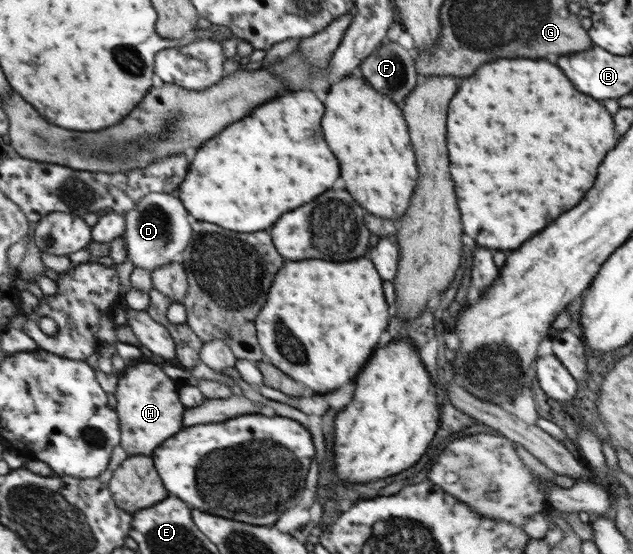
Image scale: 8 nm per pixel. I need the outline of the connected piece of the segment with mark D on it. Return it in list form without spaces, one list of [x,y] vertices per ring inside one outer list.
[[[151,193],[143,197],[136,205],[136,209],[124,215],[127,221],[127,228],[122,235],[125,239],[127,248],[126,259],[130,260],[134,267],[147,269],[153,272],[155,269],[162,268],[163,265],[175,263],[180,260],[182,253],[191,244],[194,229],[192,223],[188,221],[190,212],[178,195],[170,193]]]

